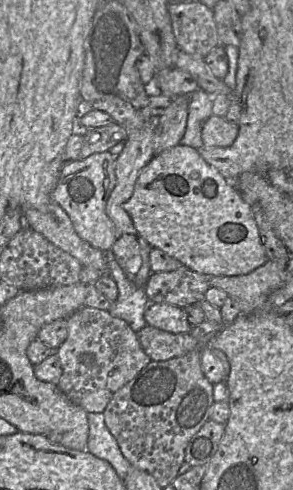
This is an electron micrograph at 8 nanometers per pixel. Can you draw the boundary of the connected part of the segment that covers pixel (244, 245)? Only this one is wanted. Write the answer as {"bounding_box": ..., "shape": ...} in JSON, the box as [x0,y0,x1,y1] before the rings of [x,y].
{"bounding_box":[123,144,268,277],"shape":[[[180,144],[154,155],[141,170],[133,195],[123,208],[137,232],[152,248],[164,251],[198,274],[209,277],[246,275],[268,260],[250,205],[193,147]]]}

